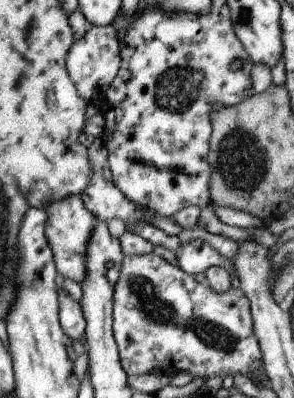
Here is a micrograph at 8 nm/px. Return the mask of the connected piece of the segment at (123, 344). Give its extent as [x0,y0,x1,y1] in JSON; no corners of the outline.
[113,252,265,381]

